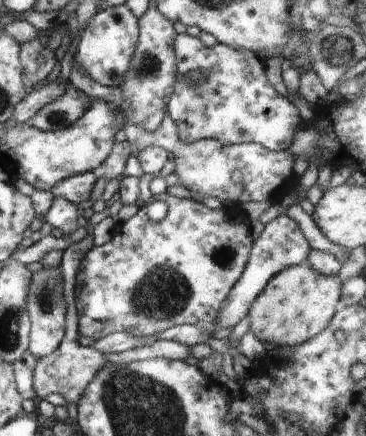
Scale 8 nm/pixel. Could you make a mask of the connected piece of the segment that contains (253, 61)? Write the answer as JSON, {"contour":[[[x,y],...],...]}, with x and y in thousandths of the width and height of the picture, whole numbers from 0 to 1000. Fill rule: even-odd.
{"contour":[[[514,76],[484,78],[473,112],[481,135],[478,190],[451,248],[481,282],[484,310],[497,330],[579,319],[604,333],[699,328],[732,346],[781,346],[795,337],[828,278],[820,255],[801,234],[768,220],[738,195],[721,163],[724,144],[702,122],[672,112],[642,112],[612,99],[563,108],[541,85]],[[525,170],[546,170],[555,188],[519,200],[505,186],[505,174]]]}

